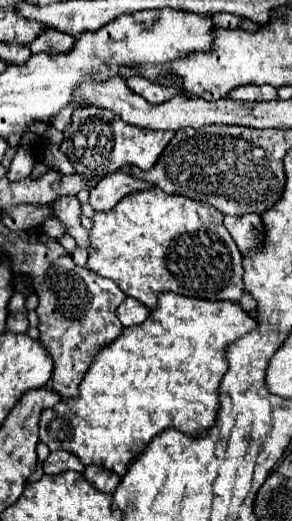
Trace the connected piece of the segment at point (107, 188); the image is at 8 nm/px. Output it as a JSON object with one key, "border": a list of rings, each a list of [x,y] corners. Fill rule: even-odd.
{"border":[[[115,171],[113,175],[105,177],[95,189],[91,189],[91,199],[89,199],[89,205],[95,209],[95,211],[111,211],[121,197],[133,193],[133,191],[143,191],[147,187],[153,187],[149,185],[147,181],[139,181],[135,177],[131,177],[127,171]]]}

